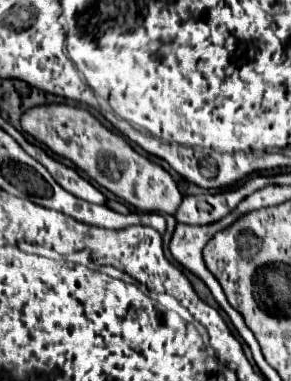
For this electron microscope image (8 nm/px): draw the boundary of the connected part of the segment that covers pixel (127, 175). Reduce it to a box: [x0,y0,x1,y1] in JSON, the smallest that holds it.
[22,103,183,213]

